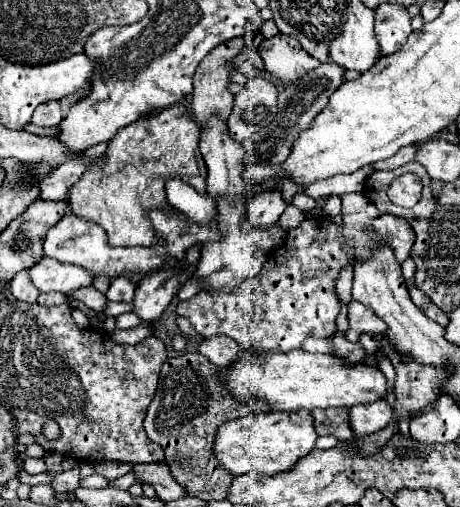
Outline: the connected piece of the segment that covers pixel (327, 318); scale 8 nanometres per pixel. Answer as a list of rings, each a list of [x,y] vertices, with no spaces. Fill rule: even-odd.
[[[343,194],[341,200],[341,226],[335,224],[333,218],[307,218],[301,226],[287,232],[287,238],[267,256],[267,262],[259,274],[249,276],[229,294],[199,292],[189,300],[179,302],[177,316],[187,318],[195,332],[203,338],[229,336],[247,350],[291,352],[301,348],[309,336],[331,336],[335,318],[341,310],[335,292],[335,282],[341,268],[355,260],[369,260],[379,242],[381,246],[393,246],[397,262],[403,264],[409,258],[409,246],[415,242],[413,228],[405,222],[405,218],[379,212],[363,194]]]

